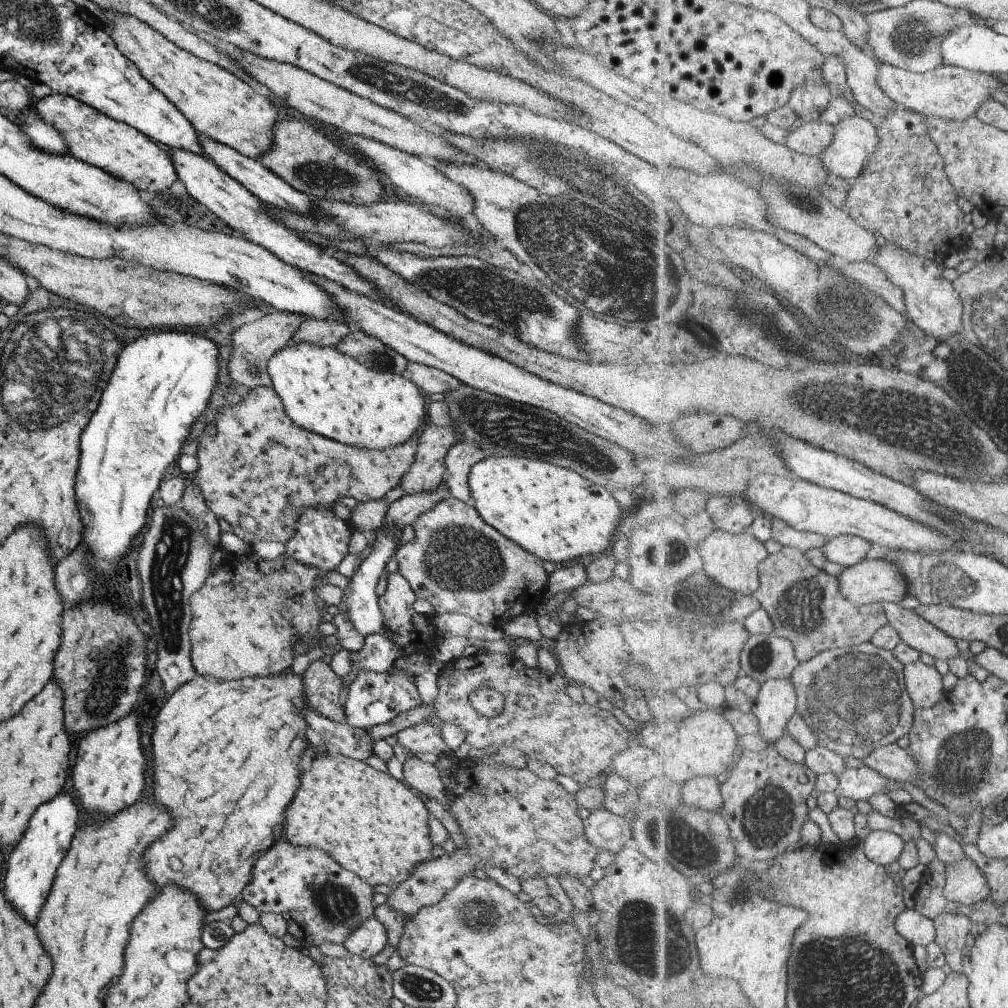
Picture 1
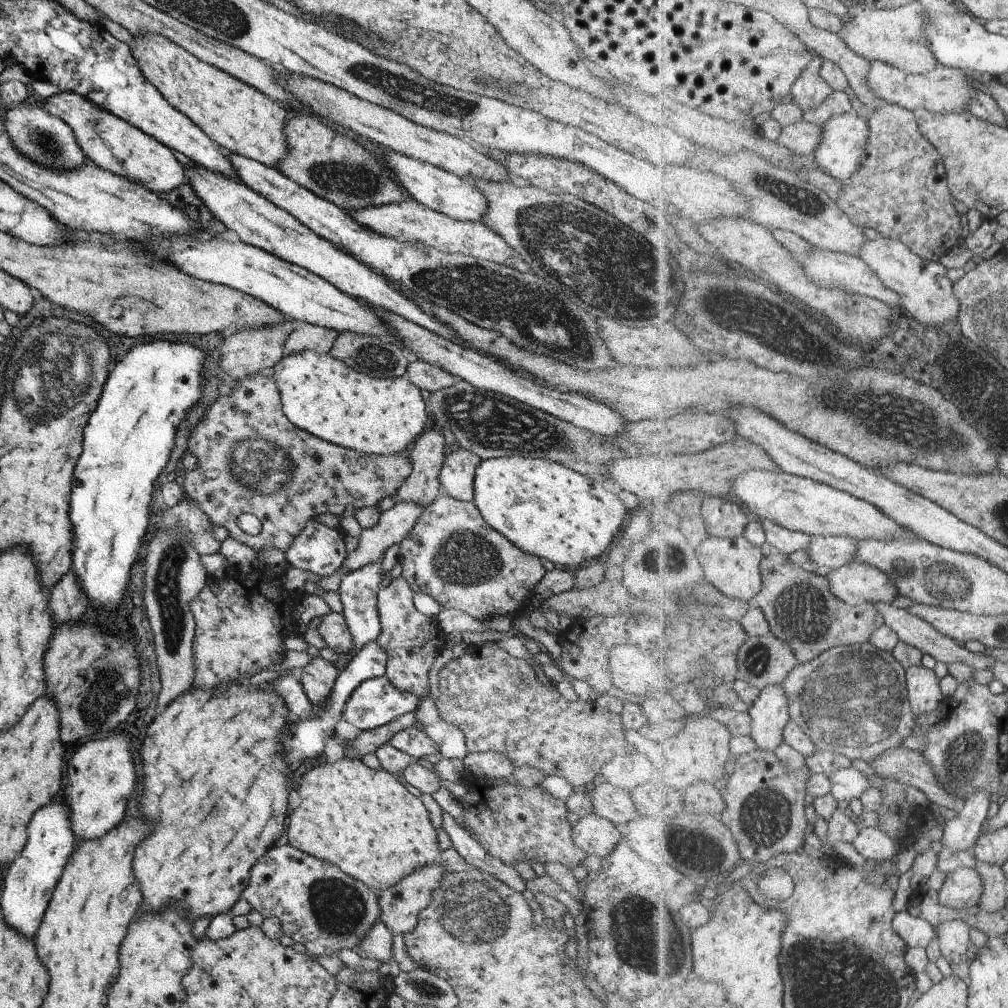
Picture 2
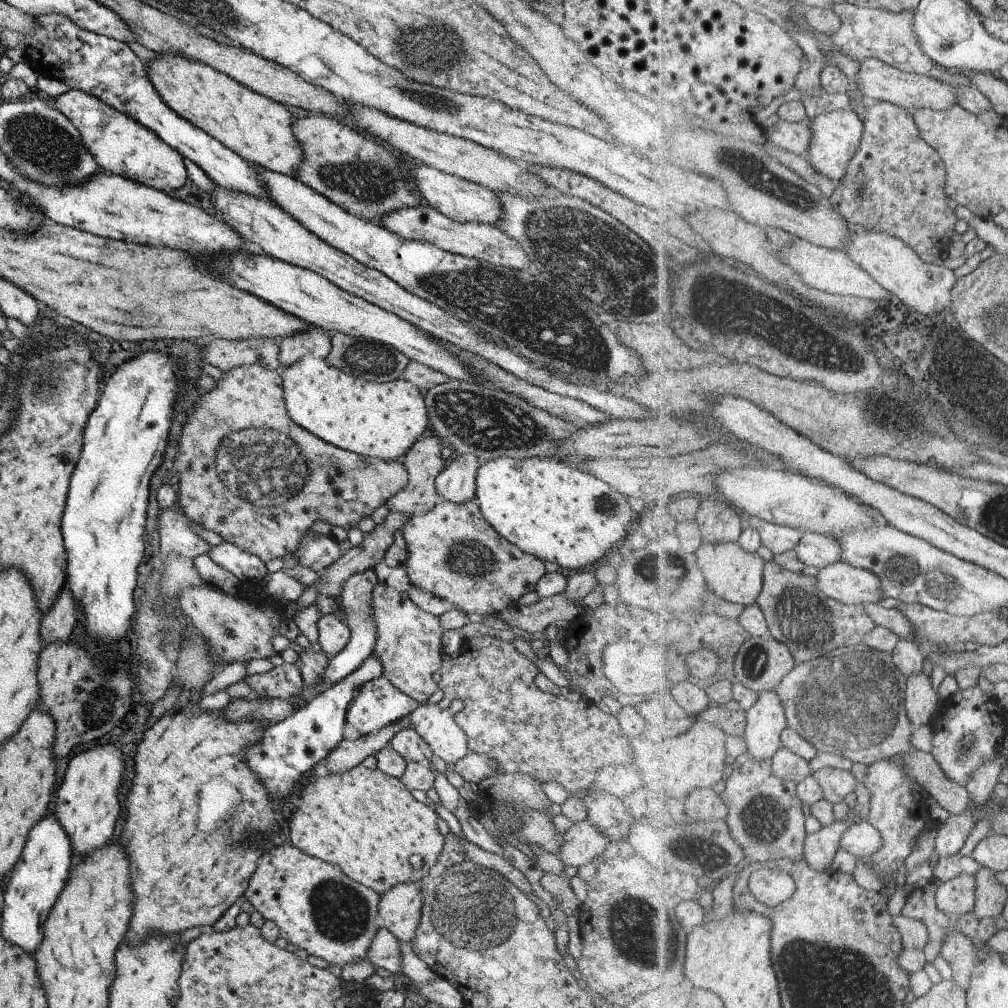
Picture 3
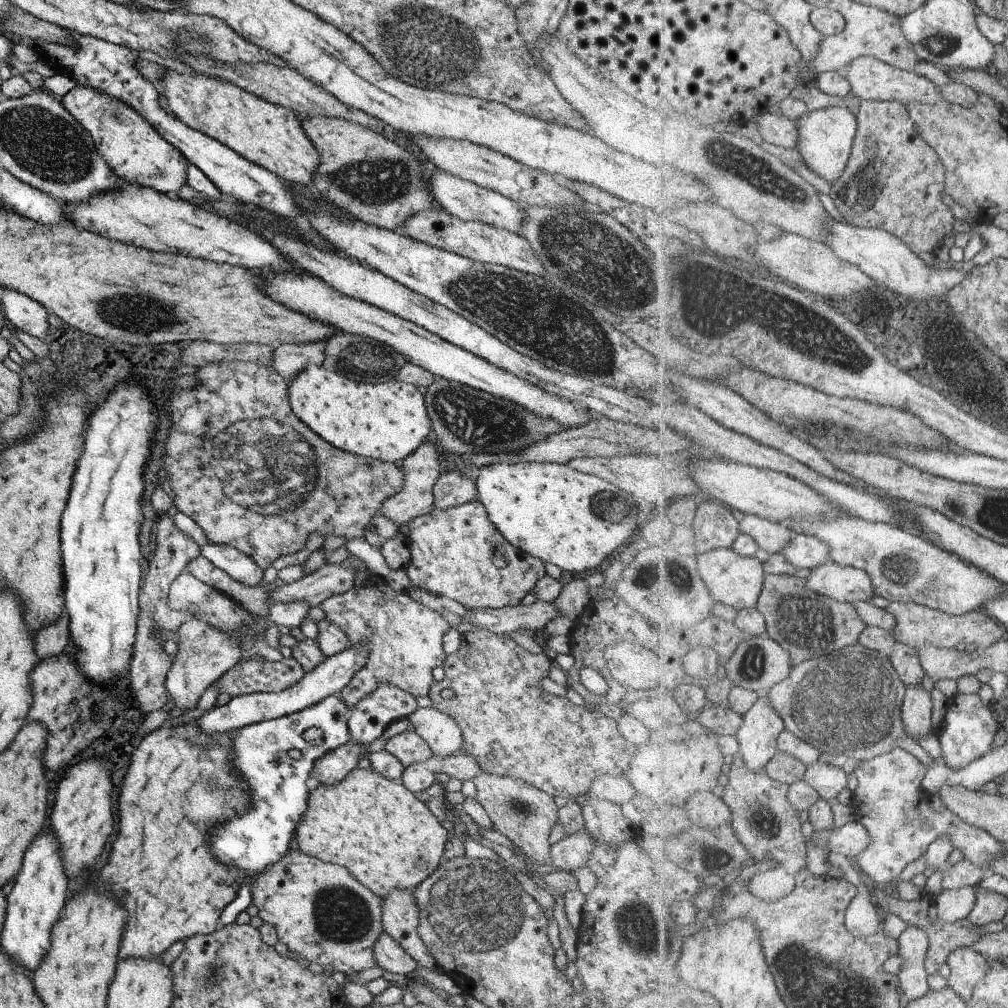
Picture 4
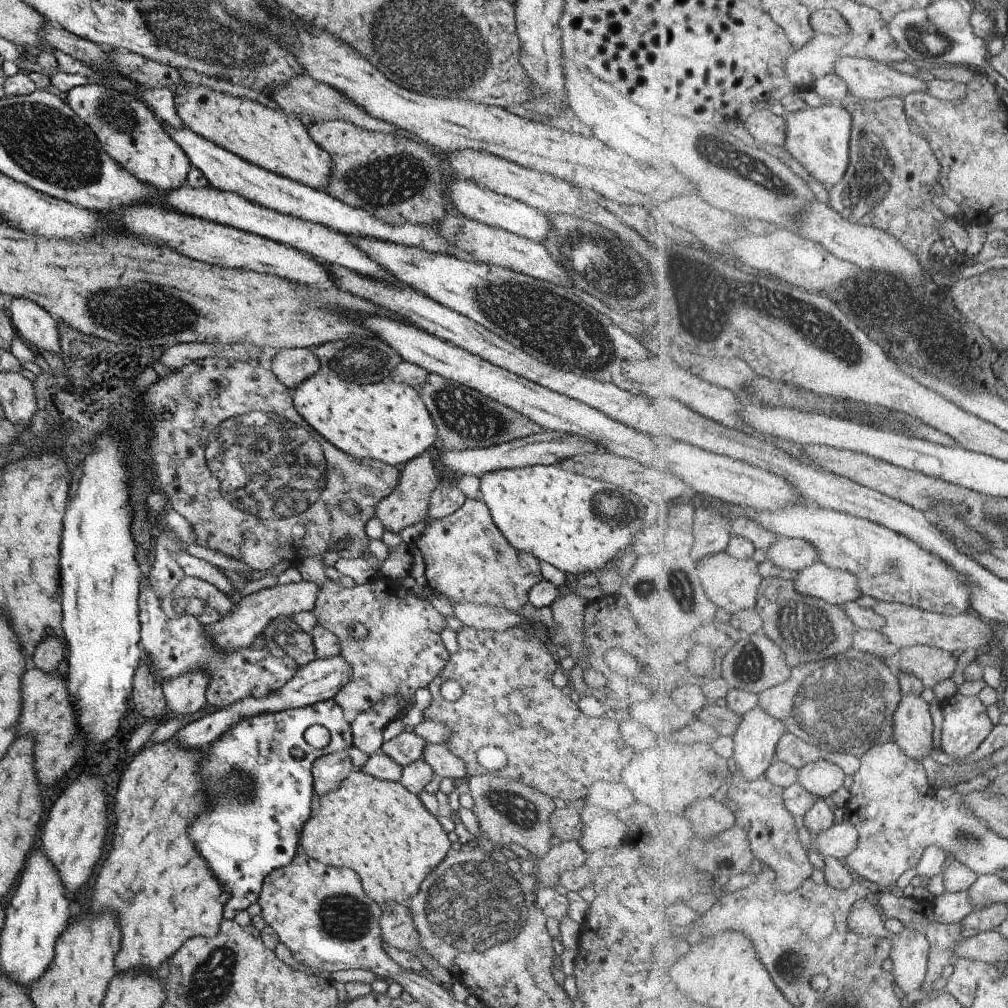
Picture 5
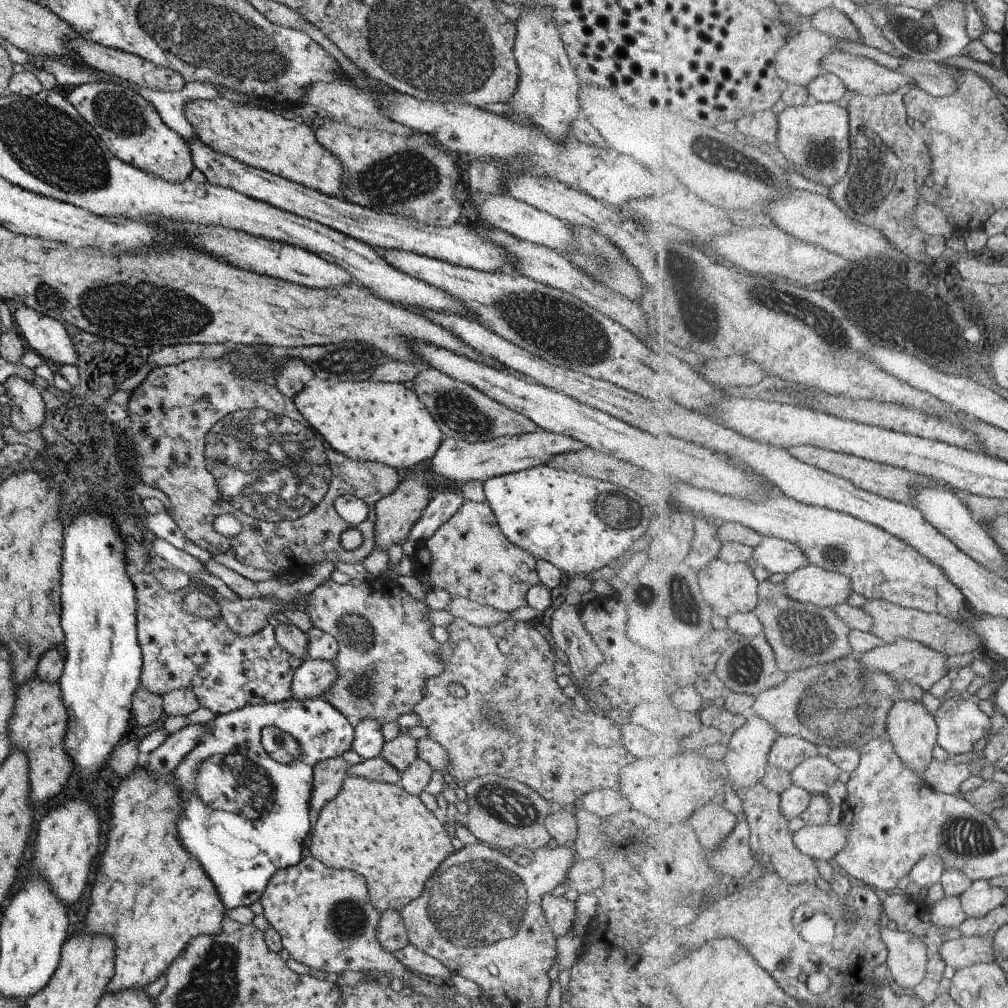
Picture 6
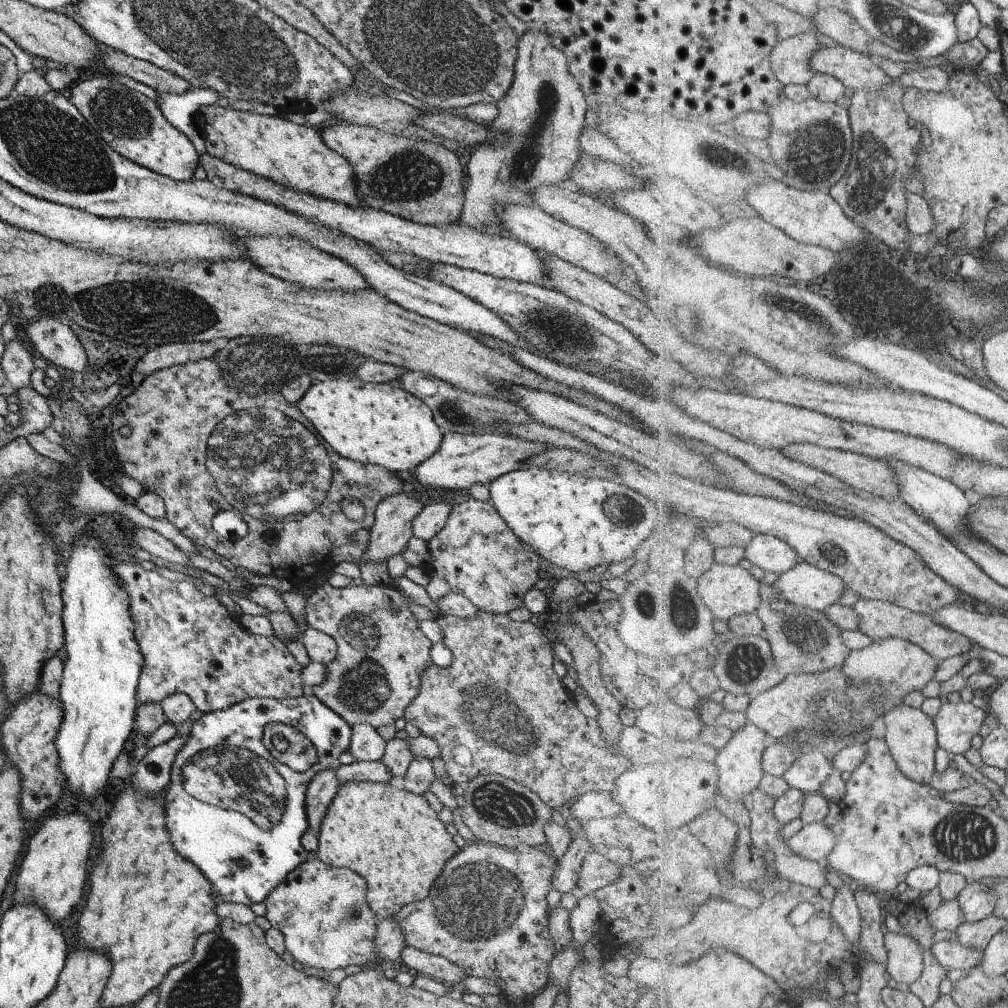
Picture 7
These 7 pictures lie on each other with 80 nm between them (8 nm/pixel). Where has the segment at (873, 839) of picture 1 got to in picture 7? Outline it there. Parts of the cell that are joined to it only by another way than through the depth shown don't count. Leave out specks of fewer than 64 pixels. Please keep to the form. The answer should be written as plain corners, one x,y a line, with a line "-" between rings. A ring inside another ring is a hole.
811,823
789,839
789,848
799,856
827,864
838,843
836,832
823,823

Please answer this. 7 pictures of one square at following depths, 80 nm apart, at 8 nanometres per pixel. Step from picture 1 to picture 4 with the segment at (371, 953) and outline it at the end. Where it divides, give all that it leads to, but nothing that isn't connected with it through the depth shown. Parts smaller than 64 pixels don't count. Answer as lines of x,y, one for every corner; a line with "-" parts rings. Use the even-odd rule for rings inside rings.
383,930
380,932
380,938
374,942
372,955
376,966
393,974
410,977
417,966
415,961
393,939
389,939

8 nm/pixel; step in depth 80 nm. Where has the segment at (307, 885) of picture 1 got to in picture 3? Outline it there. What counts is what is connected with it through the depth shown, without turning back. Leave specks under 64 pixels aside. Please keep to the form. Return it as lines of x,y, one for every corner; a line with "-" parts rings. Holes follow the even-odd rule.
289,844
274,846
262,854
256,862
256,868
242,898
250,902
264,921
275,922
279,938
287,940
287,944
294,944
299,953
322,965
336,964
343,968
350,960
367,958
365,952
369,950
369,944
377,930
382,927
378,918
379,895
350,880
337,866
305,855

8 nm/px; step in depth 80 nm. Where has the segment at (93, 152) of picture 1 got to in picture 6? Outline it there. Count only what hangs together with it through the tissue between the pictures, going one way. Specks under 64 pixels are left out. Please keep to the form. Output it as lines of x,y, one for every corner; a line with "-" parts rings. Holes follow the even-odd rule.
90,82
67,90
66,99
107,149
121,162
165,182
183,182
194,166
188,144
176,132
165,126
149,102
127,86

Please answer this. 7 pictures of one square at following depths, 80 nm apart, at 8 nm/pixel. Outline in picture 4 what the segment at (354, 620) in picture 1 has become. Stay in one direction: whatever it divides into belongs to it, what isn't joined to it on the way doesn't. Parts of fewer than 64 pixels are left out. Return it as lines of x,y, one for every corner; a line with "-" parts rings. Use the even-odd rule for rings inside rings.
365,643
351,645
337,654
326,657
311,672
304,675
293,686
278,693
251,693
231,697
230,700
219,707
213,707
208,713
195,722
207,734
229,733
238,728
255,724
269,719
286,717
288,714
303,710
313,703
319,702
329,695
338,692
352,679
353,674
366,664
369,647

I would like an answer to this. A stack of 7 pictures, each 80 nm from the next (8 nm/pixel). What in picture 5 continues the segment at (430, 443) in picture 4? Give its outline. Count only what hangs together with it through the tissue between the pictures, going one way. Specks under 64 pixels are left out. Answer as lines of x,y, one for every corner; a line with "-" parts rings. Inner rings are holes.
423,451
399,468
400,476
397,486
391,494
382,498
375,507
374,516
379,518
383,530
399,532
402,528
421,522
428,512
429,497
434,489
435,468
429,451

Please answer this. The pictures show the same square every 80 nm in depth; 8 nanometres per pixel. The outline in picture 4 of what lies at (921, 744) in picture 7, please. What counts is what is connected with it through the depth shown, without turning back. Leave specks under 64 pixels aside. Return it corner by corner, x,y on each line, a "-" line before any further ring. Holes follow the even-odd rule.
909,685
906,689
904,723
915,741
919,736
925,736
929,730
935,730
933,700
930,690
925,686

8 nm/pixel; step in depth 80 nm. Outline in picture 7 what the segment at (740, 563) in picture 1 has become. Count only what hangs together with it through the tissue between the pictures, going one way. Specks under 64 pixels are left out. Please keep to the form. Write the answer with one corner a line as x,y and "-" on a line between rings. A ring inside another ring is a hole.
715,563
707,576
699,578
699,594
705,600
705,604
717,614
717,618
723,618
729,622
733,617
748,615
757,612
764,598
763,584
753,578
753,574
737,564

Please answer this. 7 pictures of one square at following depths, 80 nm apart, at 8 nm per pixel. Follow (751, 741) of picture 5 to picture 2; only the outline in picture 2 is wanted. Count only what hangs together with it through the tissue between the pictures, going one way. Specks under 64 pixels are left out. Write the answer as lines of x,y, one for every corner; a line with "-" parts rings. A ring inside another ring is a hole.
782,684
767,686
747,711
752,725
750,738
758,750
776,752
784,743
785,728
790,724
789,698

